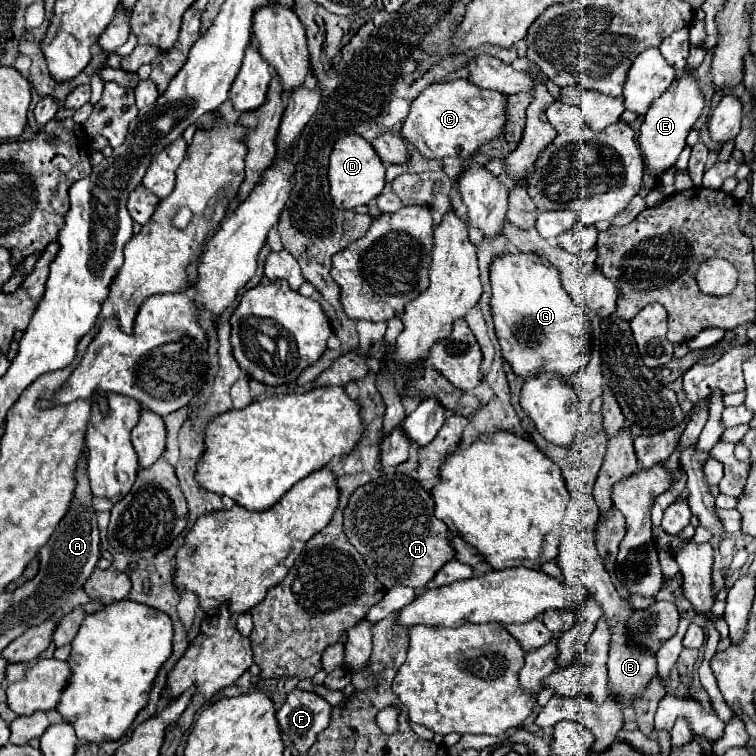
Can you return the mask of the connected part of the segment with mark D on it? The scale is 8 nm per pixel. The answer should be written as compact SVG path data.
M345 135L333 145L329 161L329 185L331 199L337 209L353 209L357 205L369 205L385 187L385 167L373 147L361 135Z

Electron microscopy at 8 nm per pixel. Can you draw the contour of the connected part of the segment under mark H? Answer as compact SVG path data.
M383 473L359 487L345 507L343 531L385 589L395 585L425 587L453 559L453 547L449 547L451 531L435 517L431 495L419 481L403 473Z

